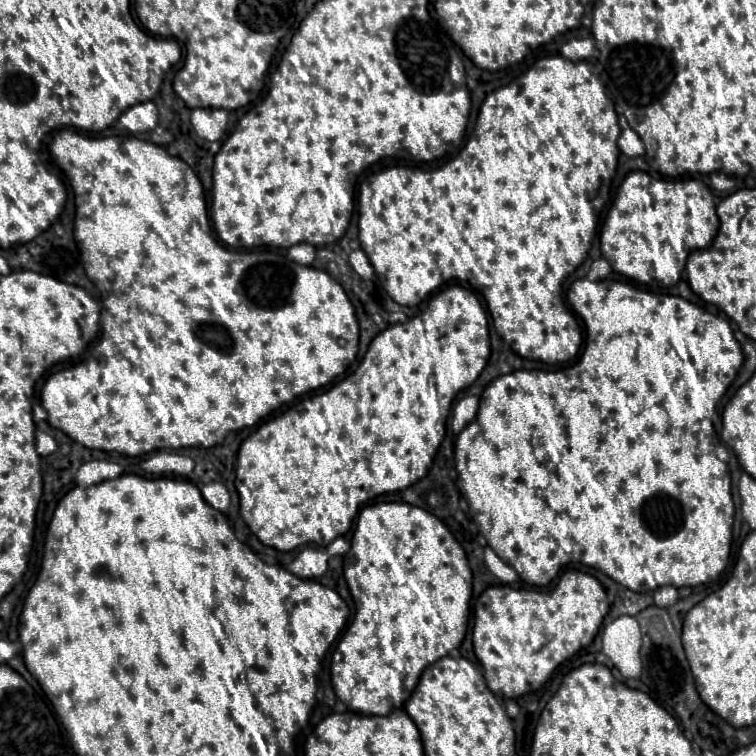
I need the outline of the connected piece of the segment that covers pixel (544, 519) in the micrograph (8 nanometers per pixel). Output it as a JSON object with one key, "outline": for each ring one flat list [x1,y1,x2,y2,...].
{"outline":[[577,279,567,291,567,301,581,315,587,329,585,349,579,357,579,363,573,363,557,371,521,369,493,379,481,395,475,421,471,421,457,437,455,443,455,469,459,473,457,487,461,495,467,499,468,516,477,523,489,547,505,563,509,563,525,583,535,587,547,587,557,577,557,571,561,571,569,563,589,565,609,575,623,587,643,593,663,585,695,587,717,579,729,561,735,507,731,497,729,469,715,455,712,416,716,414,716,406,721,395,727,391,729,383,735,379,737,369,743,363,741,345,733,337,733,331,725,319,709,313,703,307,689,303,683,297,651,293,633,283,607,281,607,279,605,281]]}

